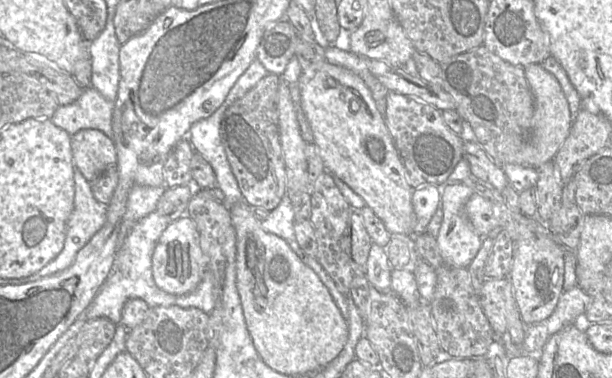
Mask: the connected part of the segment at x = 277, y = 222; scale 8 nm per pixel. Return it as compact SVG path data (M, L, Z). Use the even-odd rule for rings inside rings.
M284 195L279 205L270 211L267 218L263 221L257 221L258 227L265 232L275 234L286 241L293 252L301 261L311 268L319 277L321 282L329 290L328 286L321 278L321 273L327 273L315 257L305 254L297 243L294 233L294 207L288 195Z

